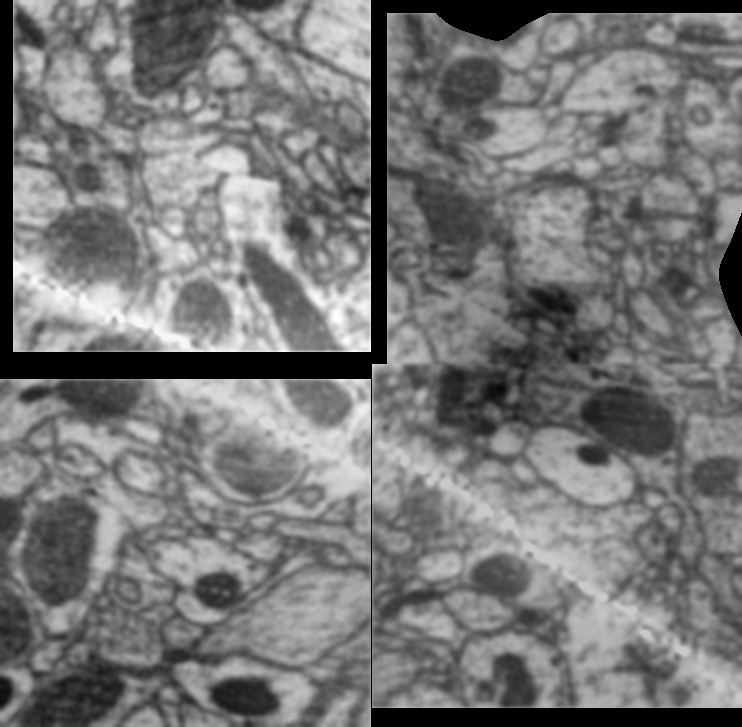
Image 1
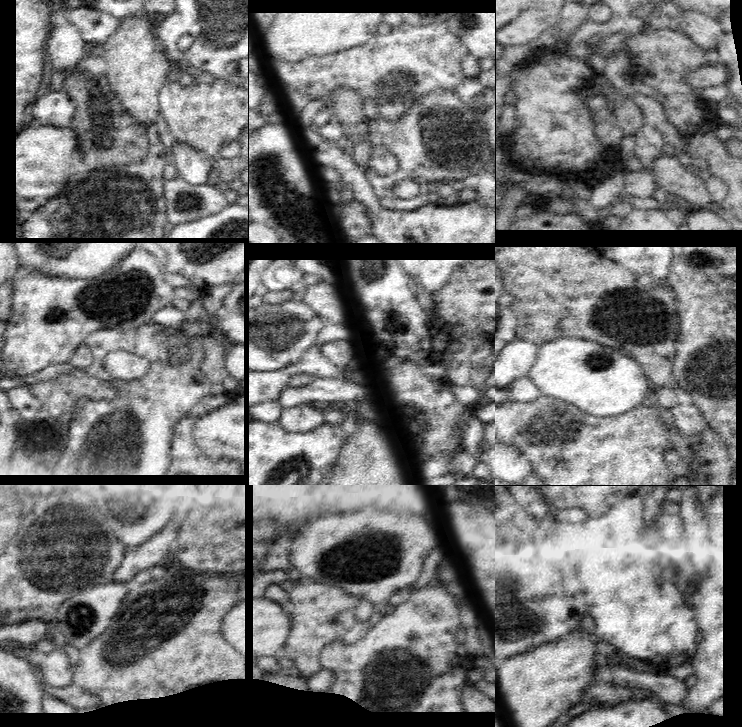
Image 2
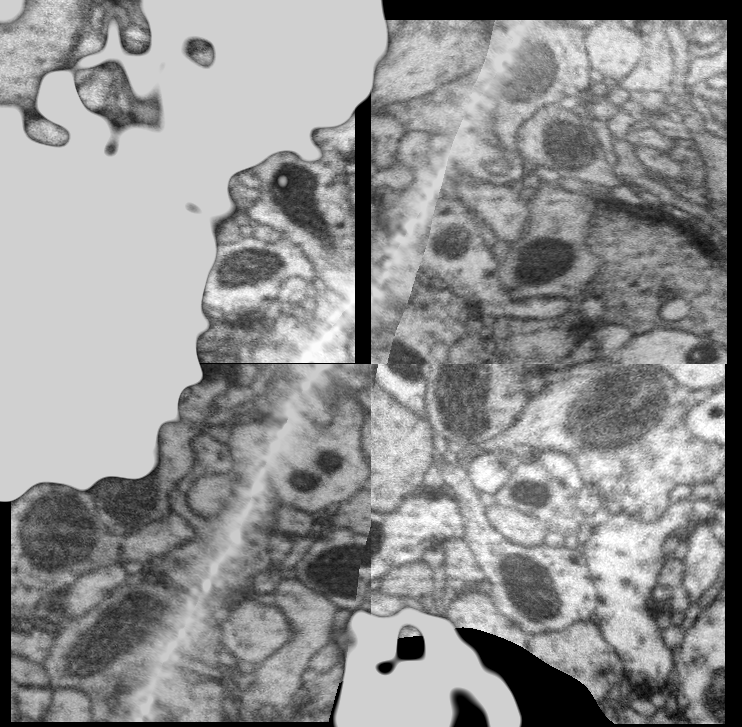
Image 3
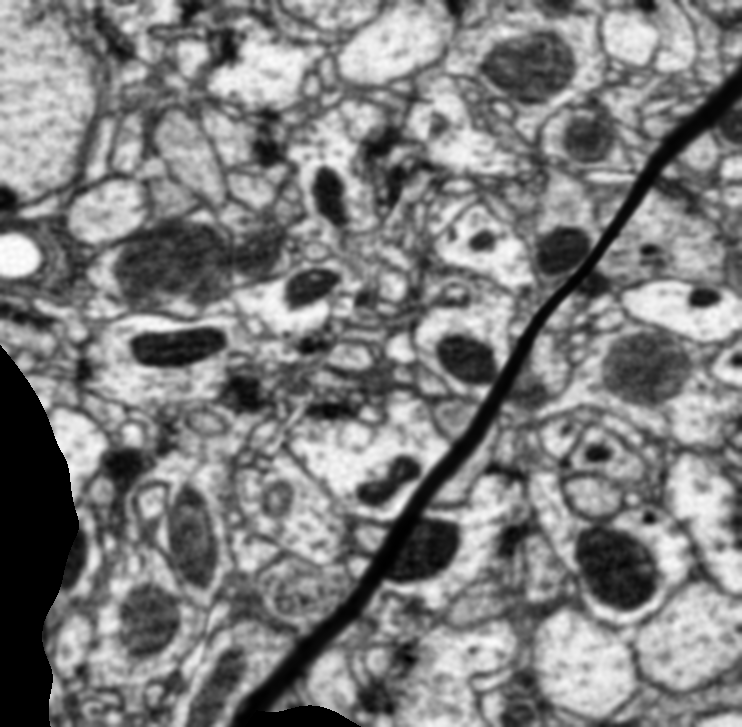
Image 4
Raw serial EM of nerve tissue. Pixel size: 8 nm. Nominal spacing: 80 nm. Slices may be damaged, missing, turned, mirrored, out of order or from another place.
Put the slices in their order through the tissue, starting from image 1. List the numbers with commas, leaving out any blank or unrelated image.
1, 2, 3, 4

